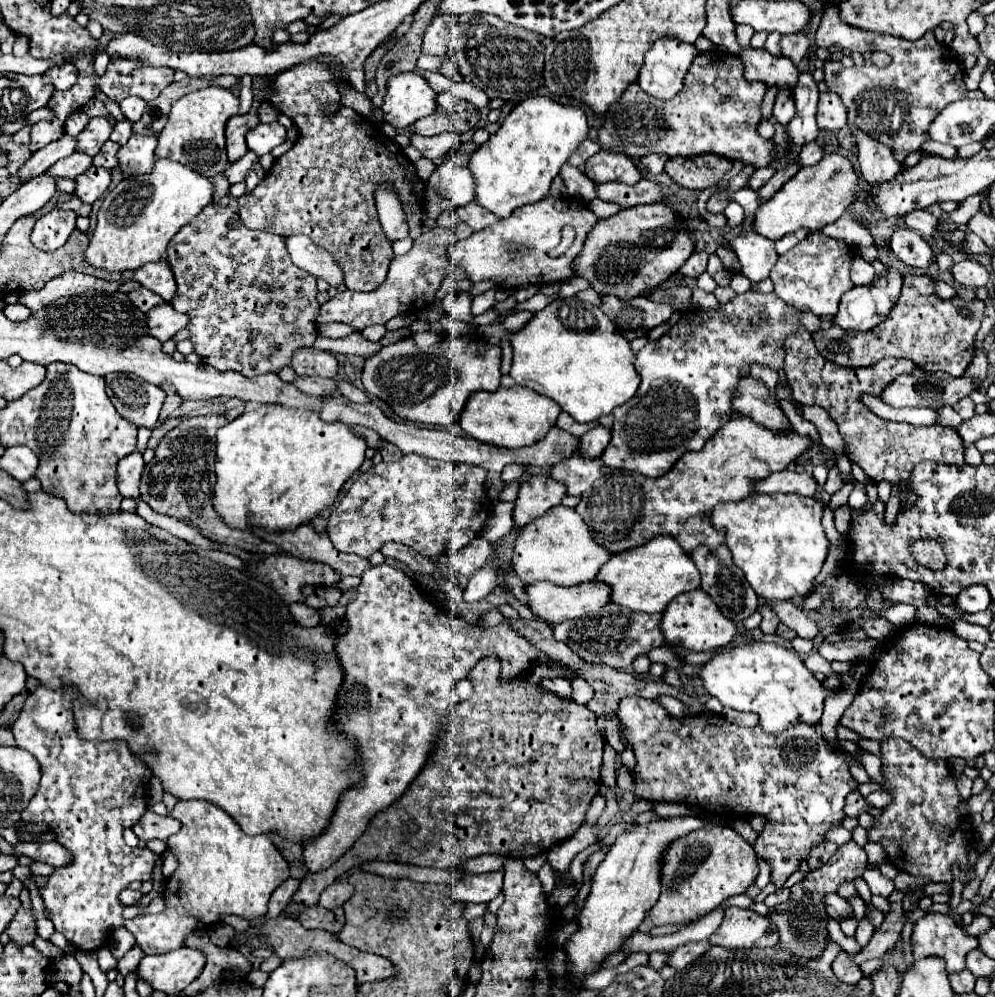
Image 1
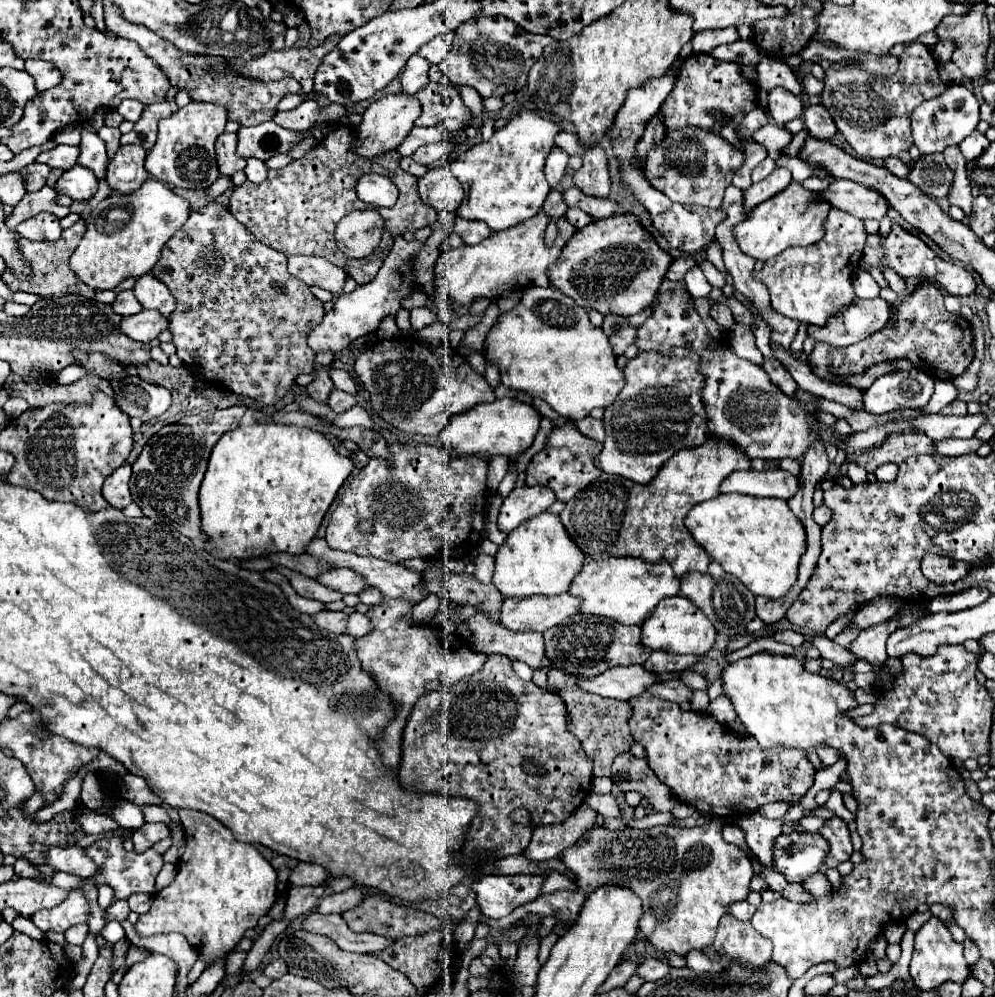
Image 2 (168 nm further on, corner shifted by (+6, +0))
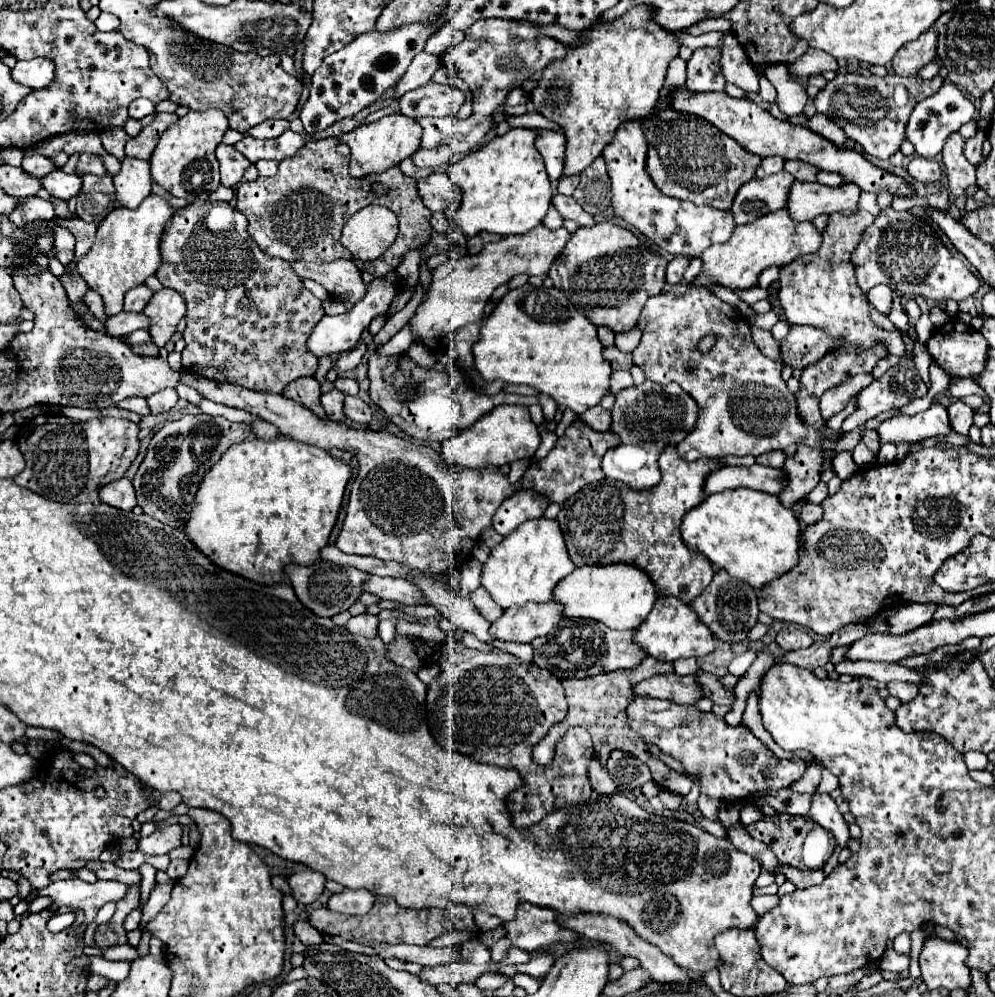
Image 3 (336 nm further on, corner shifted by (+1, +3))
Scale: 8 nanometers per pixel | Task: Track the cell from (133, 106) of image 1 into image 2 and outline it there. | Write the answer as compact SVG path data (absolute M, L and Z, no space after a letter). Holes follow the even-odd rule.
M125 99L121 105L119 105L119 113L123 115L123 119L125 121L139 121L139 117L141 117L141 113L143 113L143 105L139 103L139 101L131 101L131 99Z

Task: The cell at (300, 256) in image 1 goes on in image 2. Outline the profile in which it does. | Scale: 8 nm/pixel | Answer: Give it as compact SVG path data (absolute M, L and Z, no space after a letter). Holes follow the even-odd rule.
M295 255L289 257L289 271L295 279L303 281L309 287L321 287L331 293L341 293L345 287L345 271L337 265L329 263L323 257L307 257L307 255Z

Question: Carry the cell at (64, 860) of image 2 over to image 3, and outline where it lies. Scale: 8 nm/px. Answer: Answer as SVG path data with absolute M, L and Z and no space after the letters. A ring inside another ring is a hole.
M90 860L86 862L86 868L92 870L100 880L118 880L124 884L138 884L140 882L140 872L138 870L124 870L118 868L114 862L100 862L100 860Z

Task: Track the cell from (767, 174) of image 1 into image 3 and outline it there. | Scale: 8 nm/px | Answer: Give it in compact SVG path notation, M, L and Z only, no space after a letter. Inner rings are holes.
M772 156L772 158L762 158L762 164L756 170L756 178L766 178L770 174L780 172L784 166L784 158L780 156Z

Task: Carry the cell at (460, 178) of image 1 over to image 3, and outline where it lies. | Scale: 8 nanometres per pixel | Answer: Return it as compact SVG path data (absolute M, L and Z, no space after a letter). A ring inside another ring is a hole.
M434 172L428 178L418 180L418 192L422 196L424 206L432 212L446 210L450 204L460 202L462 196L462 192L456 188L456 184L446 172Z

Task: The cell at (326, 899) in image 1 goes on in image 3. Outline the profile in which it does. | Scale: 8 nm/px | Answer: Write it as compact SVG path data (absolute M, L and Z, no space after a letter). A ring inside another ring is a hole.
M344 890L340 894L332 894L328 900L328 908L340 914L366 914L376 896L372 896L368 890Z

